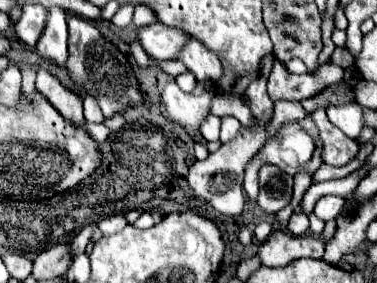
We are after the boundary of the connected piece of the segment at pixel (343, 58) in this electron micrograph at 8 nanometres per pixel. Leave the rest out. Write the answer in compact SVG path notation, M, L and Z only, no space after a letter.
M335 48L333 56L331 56L331 62L337 64L337 66L341 66L341 68L351 68L353 60L355 60L353 54L349 50L345 50L345 48Z

